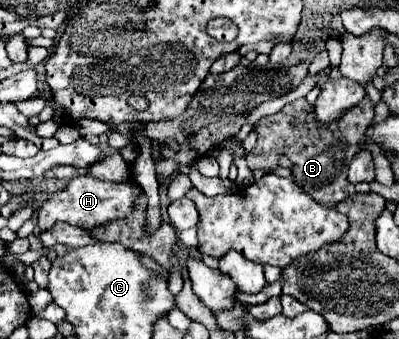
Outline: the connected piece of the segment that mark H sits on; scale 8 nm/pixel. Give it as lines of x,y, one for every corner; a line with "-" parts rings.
78,176
74,180
70,180
66,184
66,190
58,190
54,192
48,202
40,208
38,212
38,226
40,228
50,228
56,220
60,222
68,222
68,224
76,224
80,228
94,228
100,226
104,222
116,220
126,216
128,212
132,212
132,204
136,202
136,196
140,194
140,190
128,182
102,182
102,180
94,180
88,176

